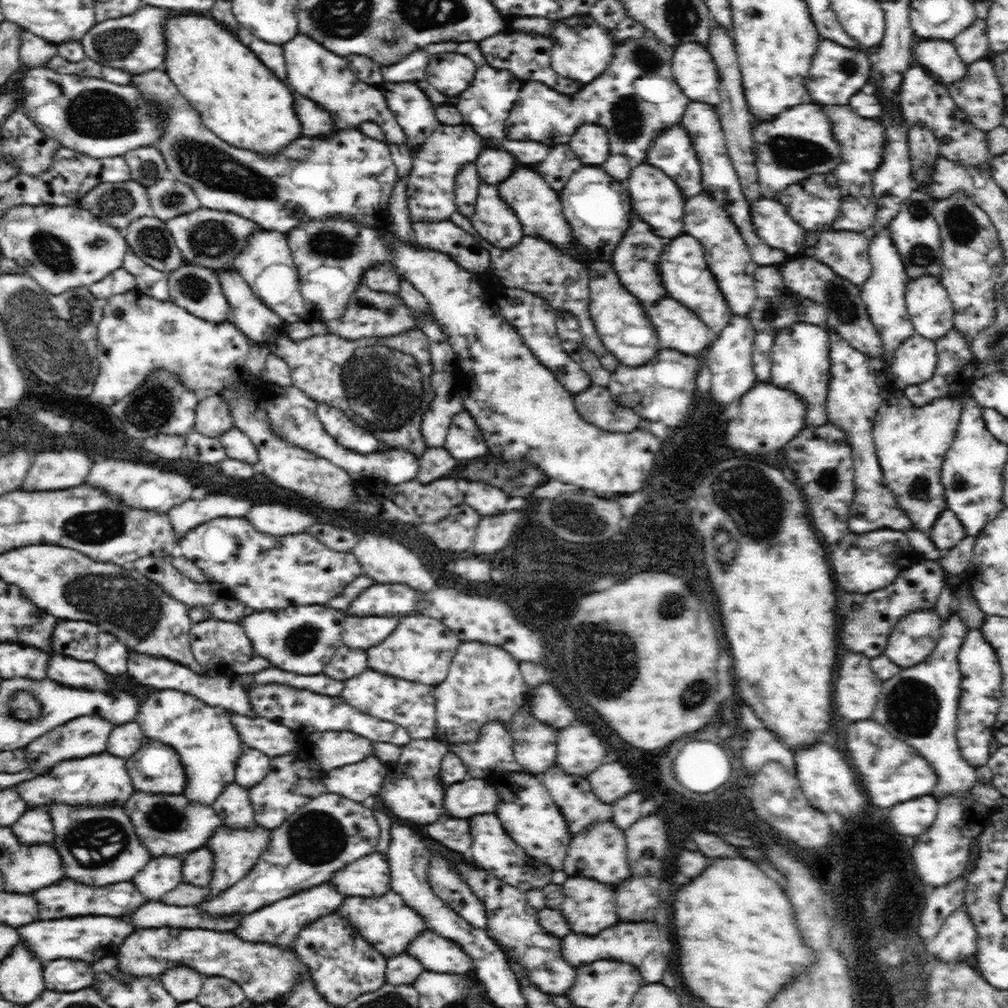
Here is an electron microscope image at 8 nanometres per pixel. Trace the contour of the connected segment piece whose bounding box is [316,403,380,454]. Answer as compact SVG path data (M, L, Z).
M327 403L317 404L317 415L330 436L338 443L354 452L376 452L380 448L380 442L374 438L375 435L368 434L361 426L354 424L350 418L334 406Z

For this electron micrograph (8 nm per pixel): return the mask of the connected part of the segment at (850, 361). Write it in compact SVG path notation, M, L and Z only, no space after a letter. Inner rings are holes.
M828 329L827 337L832 364L826 402L827 417L830 423L846 435L847 443L852 449L855 470L856 496L852 502L852 514L847 517L848 526L852 532L858 532L858 534L871 533L878 529L897 530L898 532L913 529L907 515L898 508L895 494L884 484L874 448L875 416L886 400L885 392L877 376L886 370L886 364L880 359L871 358L856 350L836 331Z

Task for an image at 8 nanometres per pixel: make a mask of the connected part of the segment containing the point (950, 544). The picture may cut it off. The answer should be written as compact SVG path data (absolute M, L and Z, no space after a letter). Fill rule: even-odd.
M946 509L940 513L938 520L929 530L931 541L942 551L954 548L965 536L964 525L952 510Z

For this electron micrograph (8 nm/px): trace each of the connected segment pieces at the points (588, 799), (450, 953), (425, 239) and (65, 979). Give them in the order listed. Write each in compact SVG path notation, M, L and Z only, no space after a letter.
M558 766L549 768L547 774L538 777L548 795L559 806L567 822L568 834L572 837L588 830L598 822L608 822L612 816L612 803L600 802L592 796L587 780L566 775Z
M428 930L418 934L404 953L414 957L428 972L464 974L473 969L471 959L458 943Z
M449 219L436 223L414 223L412 226L418 246L426 247L428 251L444 252L464 270L476 274L488 272L491 255Z
M60 959L43 966L45 991L75 992L91 987L95 983L93 964L82 961Z

